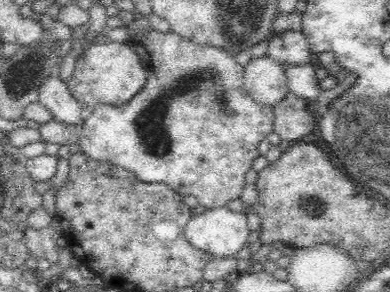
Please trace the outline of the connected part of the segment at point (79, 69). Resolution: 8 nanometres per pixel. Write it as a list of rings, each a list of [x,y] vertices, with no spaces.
[[[108,42],[108,44],[90,44],[78,58],[76,62],[76,70],[74,70],[74,76],[72,80],[68,82],[68,88],[72,92],[72,96],[80,102],[82,108],[94,112],[98,106],[122,106],[126,102],[130,102],[138,92],[144,90],[146,82],[150,78],[146,76],[146,70],[142,66],[142,60],[140,56],[124,42]]]

